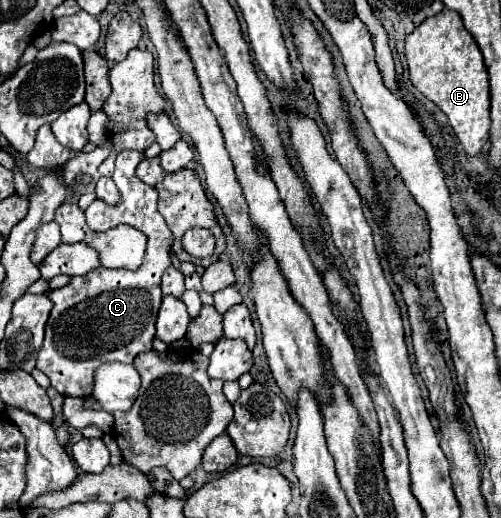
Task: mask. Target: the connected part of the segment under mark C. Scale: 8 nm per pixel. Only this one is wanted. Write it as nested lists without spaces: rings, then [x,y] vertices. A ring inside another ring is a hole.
[[[142,150],[118,152],[112,180],[120,190],[120,202],[116,206],[108,206],[106,202],[100,202],[100,198],[96,198],[86,208],[86,222],[94,232],[104,232],[116,224],[128,224],[128,226],[136,226],[148,236],[148,246],[142,266],[136,272],[108,270],[100,266],[84,276],[74,276],[64,288],[46,292],[48,298],[54,302],[54,308],[46,324],[44,344],[38,350],[36,368],[50,378],[50,384],[62,396],[88,398],[92,394],[92,386],[90,386],[90,382],[94,382],[92,374],[100,364],[108,360],[132,364],[140,352],[152,350],[152,340],[156,332],[154,330],[156,320],[152,318],[156,318],[160,310],[160,300],[162,300],[160,278],[164,270],[170,266],[170,246],[174,238],[156,208],[158,206],[156,190],[140,182],[134,174],[142,158],[144,158]]]

